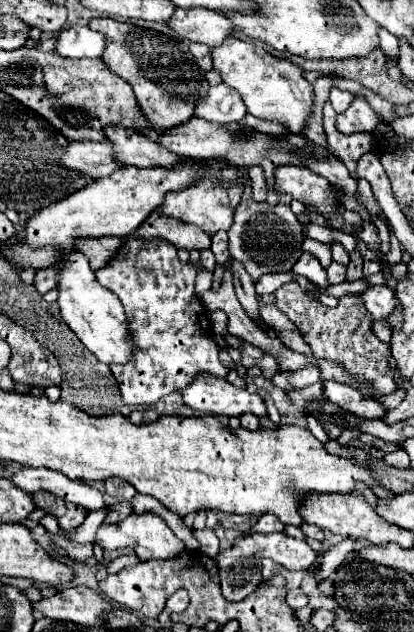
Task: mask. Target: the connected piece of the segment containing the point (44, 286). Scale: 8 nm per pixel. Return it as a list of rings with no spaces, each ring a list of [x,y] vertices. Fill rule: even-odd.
[[[45,268],[45,270],[37,270],[35,272],[35,282],[33,282],[33,288],[41,294],[49,292],[51,288],[55,288],[55,282],[57,282],[57,268]]]

